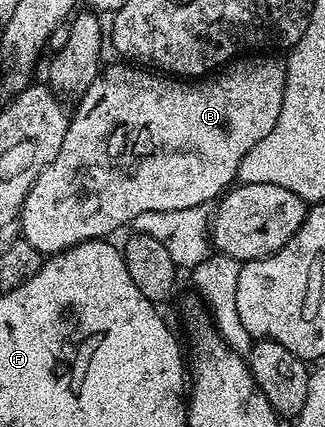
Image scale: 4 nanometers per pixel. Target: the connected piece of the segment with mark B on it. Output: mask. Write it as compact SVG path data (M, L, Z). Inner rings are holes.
M255 53L250 57L239 57L226 64L214 77L199 77L194 81L188 81L183 77L172 77L166 73L156 73L151 69L144 69L139 65L128 65L123 61L115 61L115 64L104 66L99 72L93 85L78 100L79 108L73 111L67 124L65 141L61 141L61 150L57 157L33 181L33 189L23 202L23 210L19 212L18 226L23 226L22 238L33 245L40 255L50 257L69 249L78 243L84 243L90 239L107 239L114 231L119 231L123 226L134 224L141 213L153 213L154 211L176 211L177 209L189 209L194 212L202 203L218 200L224 194L225 189L230 188L236 182L241 157L251 154L254 147L269 137L273 125L277 125L277 117L281 117L281 101L285 101L285 77L287 76L287 64L282 58L271 53Z

